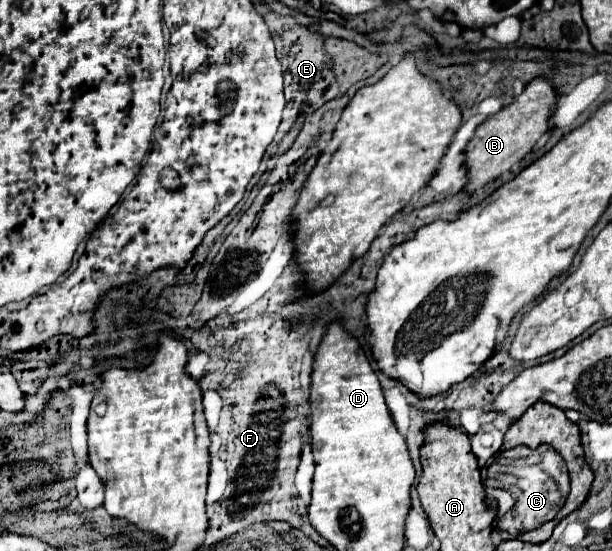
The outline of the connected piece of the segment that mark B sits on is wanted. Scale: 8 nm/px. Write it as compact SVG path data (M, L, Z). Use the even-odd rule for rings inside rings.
M534 79L528 83L524 93L508 107L486 119L470 139L470 143L464 149L464 165L468 171L468 183L464 187L466 193L474 193L476 189L484 187L486 183L494 181L502 173L510 171L510 167L524 159L526 153L530 153L536 143L548 133L548 119L552 115L552 107L556 105L556 91L546 79Z

